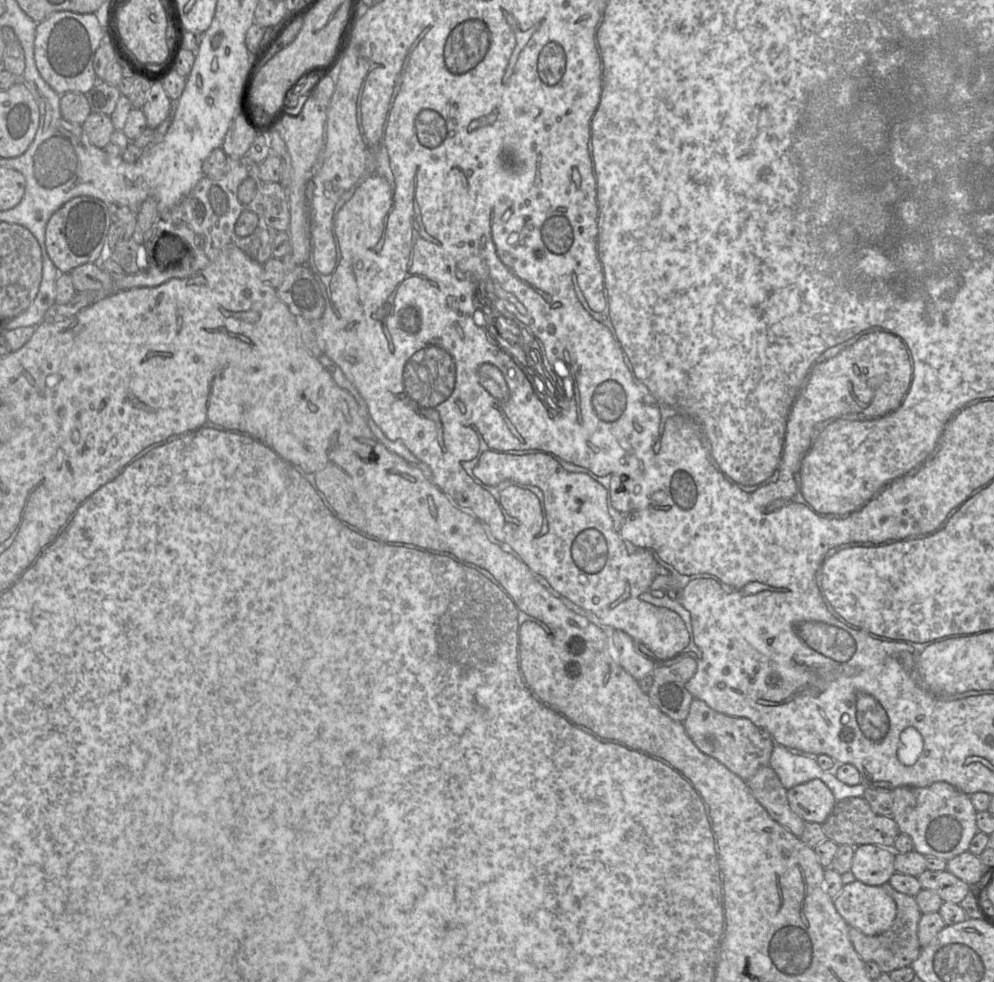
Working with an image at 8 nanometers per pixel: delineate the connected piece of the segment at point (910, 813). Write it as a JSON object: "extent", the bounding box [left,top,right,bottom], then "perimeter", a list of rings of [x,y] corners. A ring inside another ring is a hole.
{"extent":[892,782,978,860],"perimeter":[[[935,782],[927,787],[898,787],[892,790],[893,814],[900,833],[909,835],[914,843],[914,850],[924,856],[935,856],[944,860],[968,851],[973,837],[978,832],[976,814],[970,795],[960,791],[947,782]]]}

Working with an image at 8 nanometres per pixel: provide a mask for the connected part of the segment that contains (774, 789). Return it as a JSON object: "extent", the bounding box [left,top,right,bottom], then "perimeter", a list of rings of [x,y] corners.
{"extent":[746,765,806,837],"perimeter":[[[770,765],[761,767],[746,781],[754,797],[773,820],[797,837],[803,834],[806,822],[792,811],[787,789]]]}

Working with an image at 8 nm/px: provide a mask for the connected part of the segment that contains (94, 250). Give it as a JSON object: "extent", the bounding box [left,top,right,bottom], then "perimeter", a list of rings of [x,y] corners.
{"extent":[45,196,111,273],"perimeter":[[[90,196],[75,197],[63,204],[47,222],[45,245],[48,256],[60,273],[69,273],[75,267],[85,263],[100,263],[100,254],[105,256],[105,241],[111,225],[108,204]]]}

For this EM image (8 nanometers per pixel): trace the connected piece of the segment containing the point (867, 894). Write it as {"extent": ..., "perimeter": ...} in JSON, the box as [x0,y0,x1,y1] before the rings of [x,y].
{"extent":[833,880,896,935],"perimeter":[[[855,880],[845,884],[833,901],[846,923],[866,935],[885,932],[896,917],[896,902],[882,886]]]}

